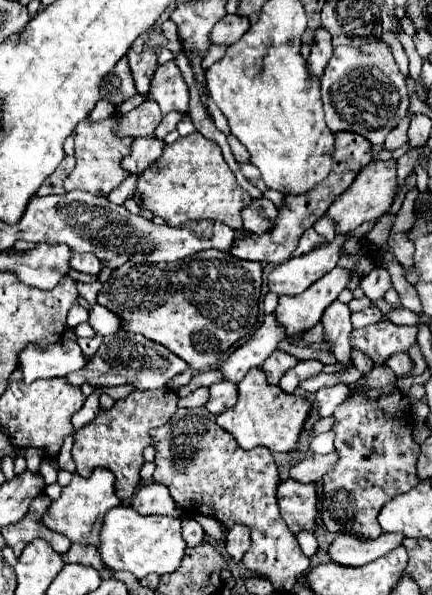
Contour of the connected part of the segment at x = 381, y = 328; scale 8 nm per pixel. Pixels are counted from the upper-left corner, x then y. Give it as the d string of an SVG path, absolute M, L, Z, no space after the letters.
M388 319L374 323L372 327L352 331L352 347L366 353L374 363L386 363L386 359L398 351L408 351L416 341L416 327L398 327Z

